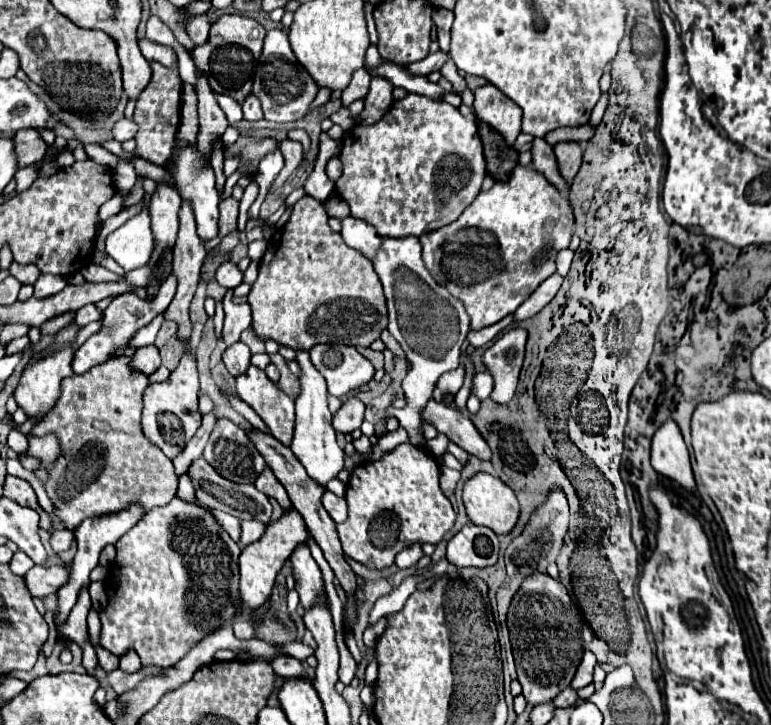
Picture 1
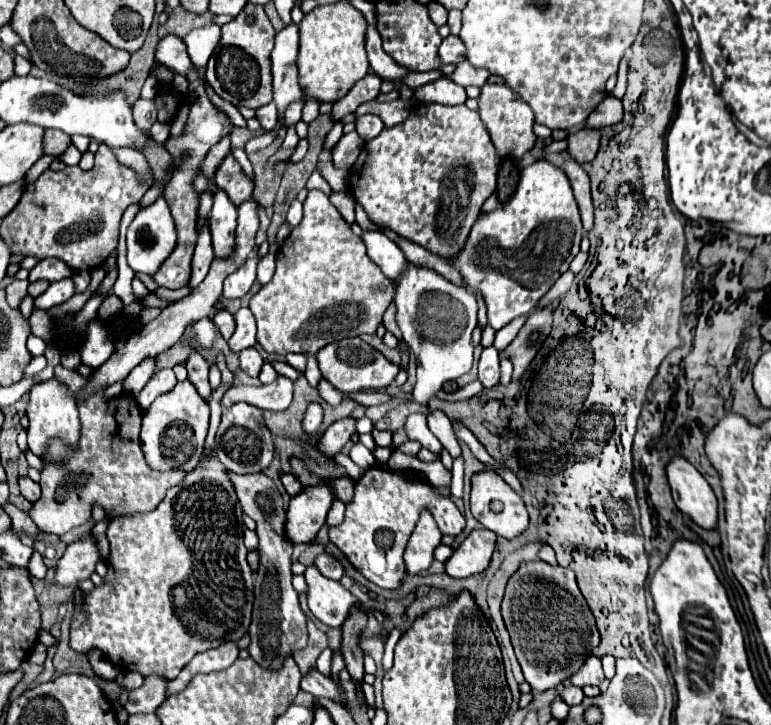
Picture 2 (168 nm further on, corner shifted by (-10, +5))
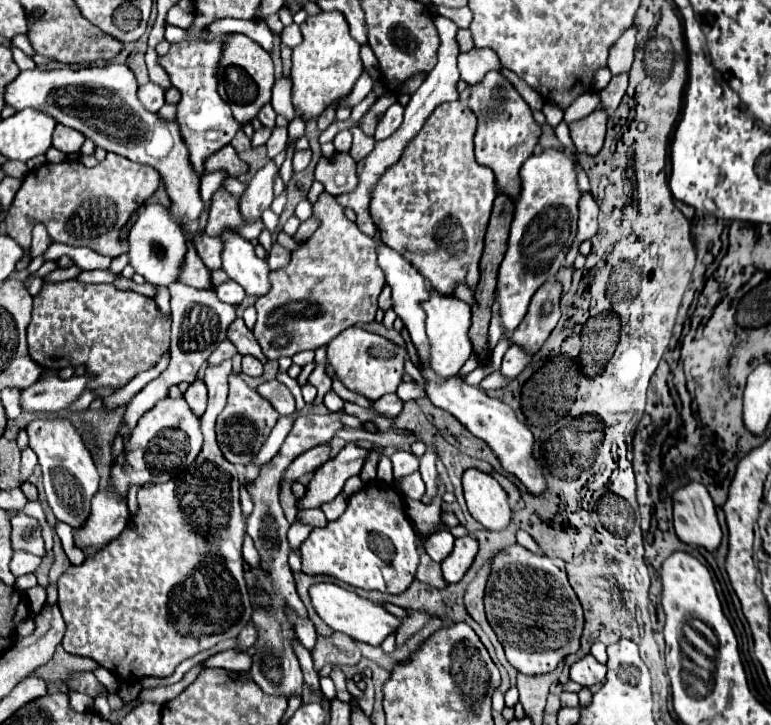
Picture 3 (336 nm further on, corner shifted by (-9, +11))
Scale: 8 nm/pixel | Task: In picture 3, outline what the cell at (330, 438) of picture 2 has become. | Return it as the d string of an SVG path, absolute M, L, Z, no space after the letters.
M323 443L323 445L315 445L311 447L309 451L305 451L303 455L299 455L291 465L289 469L285 471L283 479L293 483L297 481L301 475L305 475L307 471L315 471L319 465L323 465L327 459L329 459L329 453L331 453L331 443Z

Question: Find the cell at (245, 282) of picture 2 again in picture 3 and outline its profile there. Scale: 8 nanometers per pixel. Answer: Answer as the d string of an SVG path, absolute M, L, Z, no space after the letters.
M227 279L225 283L221 283L221 285L215 289L215 293L217 293L217 297L219 297L221 301L225 301L225 303L229 303L229 305L239 305L239 303L243 301L243 297L245 297L243 287L241 287L239 283L231 281L231 279Z

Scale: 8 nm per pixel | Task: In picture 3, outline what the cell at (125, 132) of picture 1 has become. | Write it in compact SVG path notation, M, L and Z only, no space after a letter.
M147 83L147 85L139 87L137 97L143 103L143 107L151 113L157 113L165 105L165 91L155 83Z

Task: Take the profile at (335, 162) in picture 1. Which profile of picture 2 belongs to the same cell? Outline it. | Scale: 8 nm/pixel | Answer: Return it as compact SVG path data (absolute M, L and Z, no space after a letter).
M352 131L348 135L342 135L342 139L332 149L334 165L338 169L350 169L354 165L354 161L358 159L362 147L364 147L364 139L356 131Z

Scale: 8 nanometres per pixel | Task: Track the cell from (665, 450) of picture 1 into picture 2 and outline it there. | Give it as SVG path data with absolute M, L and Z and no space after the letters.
M674 457L668 463L666 473L678 511L688 515L702 529L716 529L716 495L698 469L686 459Z

